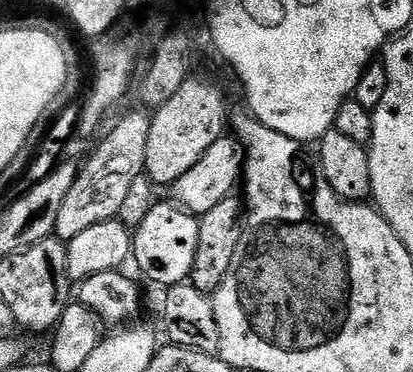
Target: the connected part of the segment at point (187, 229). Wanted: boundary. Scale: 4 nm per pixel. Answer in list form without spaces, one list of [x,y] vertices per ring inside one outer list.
[[[159,201],[148,212],[144,224],[132,234],[132,262],[150,282],[161,288],[169,288],[189,279],[192,264],[196,260],[196,246],[200,244],[198,218],[189,214],[173,201]]]

